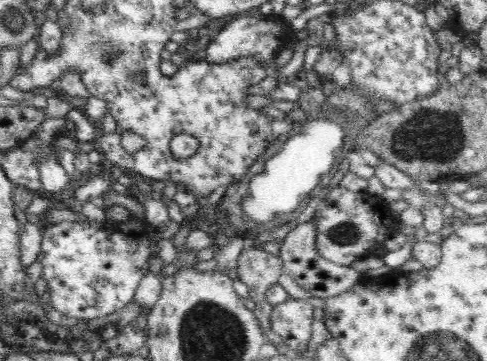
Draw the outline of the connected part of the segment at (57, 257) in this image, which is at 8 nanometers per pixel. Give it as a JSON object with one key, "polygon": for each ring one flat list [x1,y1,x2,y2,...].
{"polygon":[[134,215,127,221,111,224,102,228,96,222,65,222,47,225,42,228,43,240,37,261,42,266,42,277,48,284,51,303,54,309,63,316,78,319,79,321,96,318,111,318,111,314,122,309,133,301,135,291,141,279,150,271,148,261,160,253,160,246,156,239,170,239,184,227,184,222,176,223,170,219,163,231,153,227,144,217]]}

